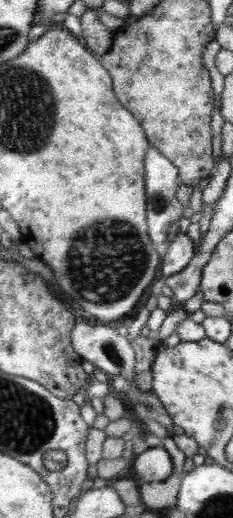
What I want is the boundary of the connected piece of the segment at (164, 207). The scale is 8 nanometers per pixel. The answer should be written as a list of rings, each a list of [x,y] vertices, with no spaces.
[[[149,144],[144,159],[144,175],[145,175],[145,189],[146,189],[146,216],[147,216],[147,233],[149,238],[158,245],[167,241],[167,234],[169,227],[173,223],[177,223],[182,217],[182,203],[177,200],[177,187],[180,184],[180,177],[178,176],[178,169],[171,163],[169,159],[165,158],[153,145]]]

